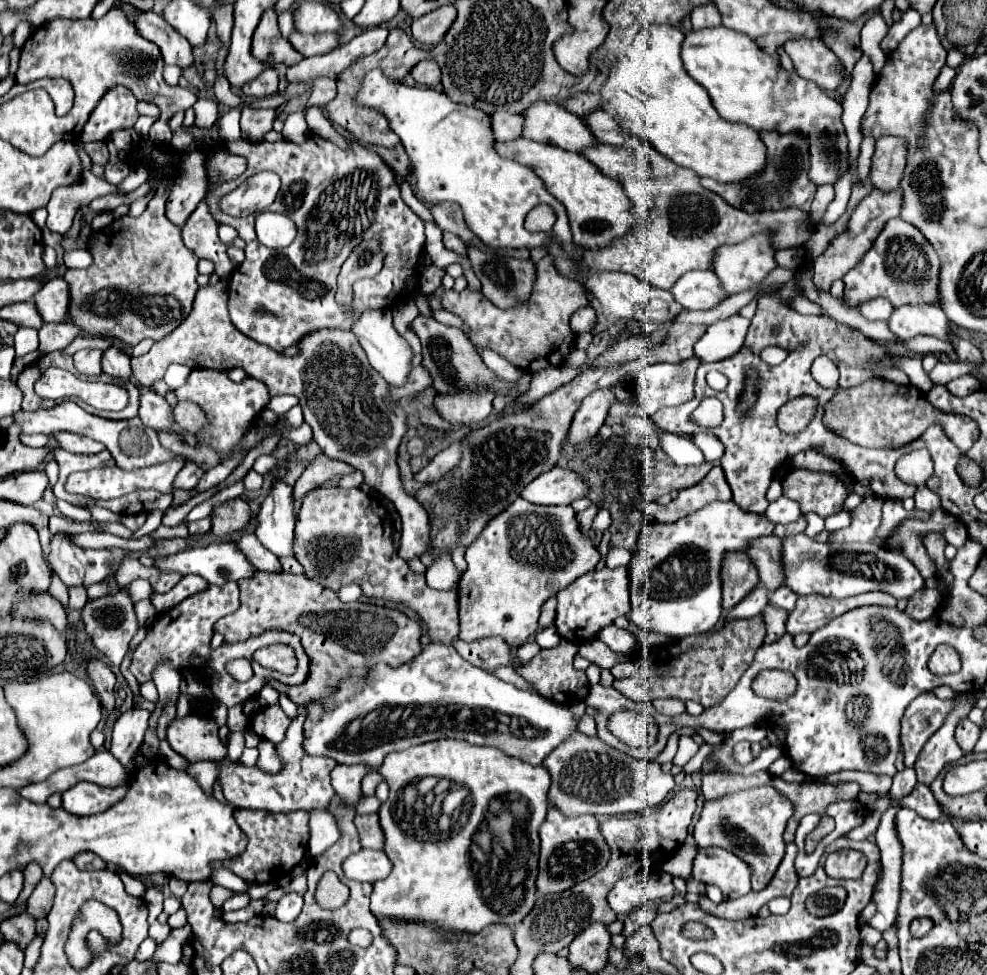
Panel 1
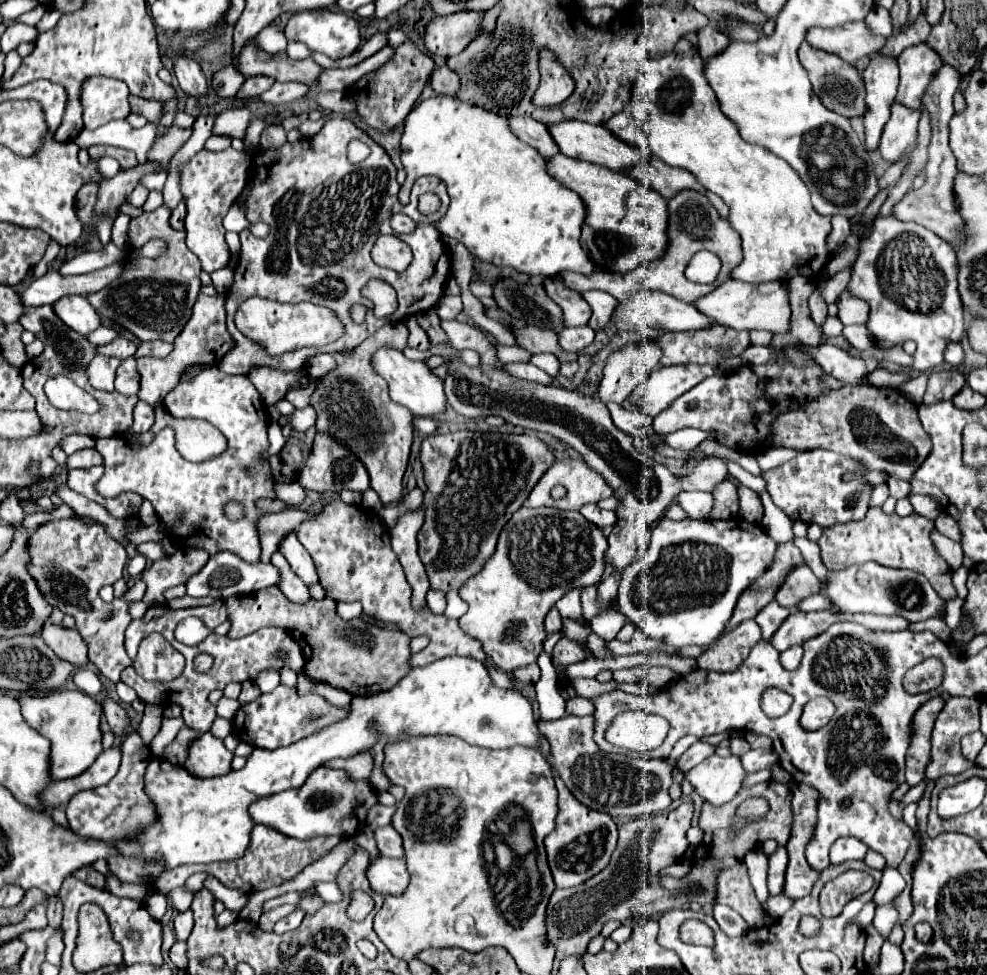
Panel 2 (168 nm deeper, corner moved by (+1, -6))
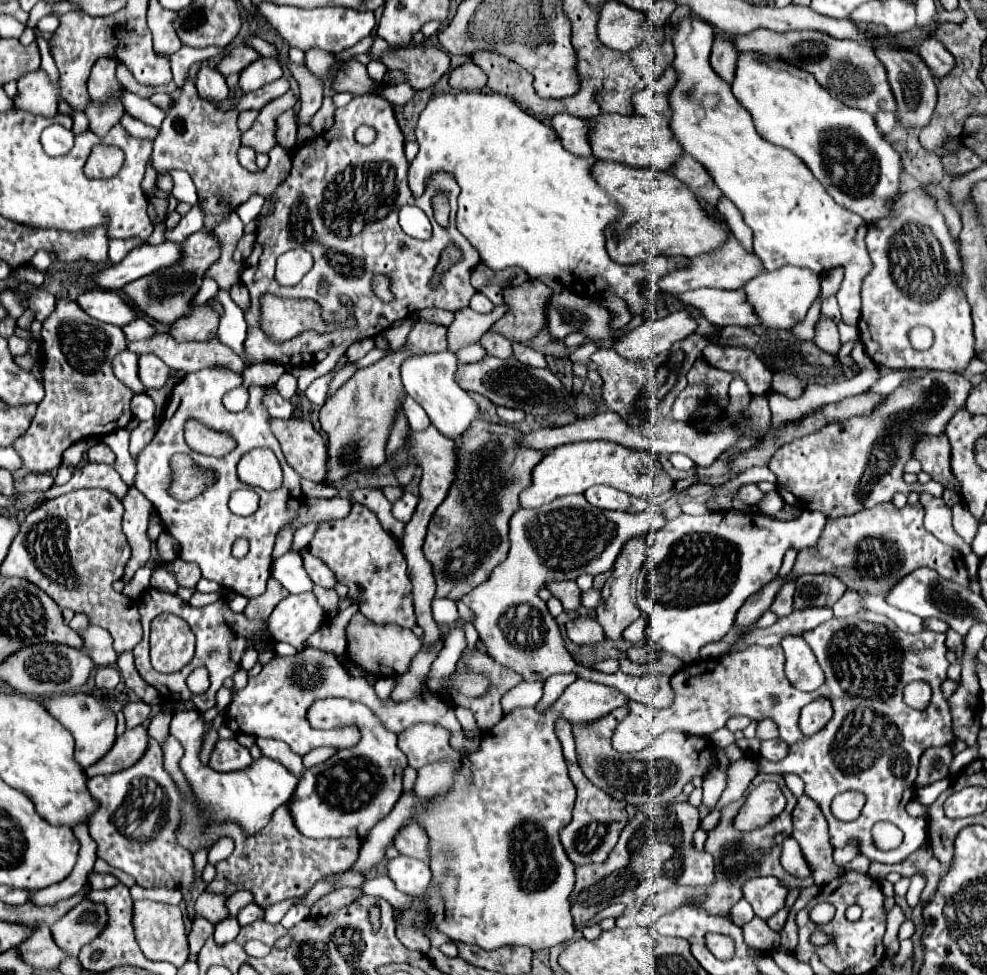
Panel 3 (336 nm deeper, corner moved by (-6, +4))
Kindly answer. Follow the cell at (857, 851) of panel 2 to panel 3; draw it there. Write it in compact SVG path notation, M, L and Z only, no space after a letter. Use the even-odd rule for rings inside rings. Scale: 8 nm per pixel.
M843 847L843 849L835 849L833 853L833 861L839 865L839 867L845 867L851 859L855 859L859 855L859 851L855 851L855 847Z

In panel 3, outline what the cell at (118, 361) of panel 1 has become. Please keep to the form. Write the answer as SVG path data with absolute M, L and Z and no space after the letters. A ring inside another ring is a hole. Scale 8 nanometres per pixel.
M139 355L139 379L147 389L159 389L167 385L171 369L157 355Z

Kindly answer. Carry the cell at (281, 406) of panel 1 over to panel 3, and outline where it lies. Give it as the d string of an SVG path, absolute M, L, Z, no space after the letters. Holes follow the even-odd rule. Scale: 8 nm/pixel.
M377 347L373 348L371 351L369 351L363 358L356 361L355 366L360 369L363 367L367 367L369 365L372 365L373 363L376 363L379 361L379 359L383 358L384 355L387 355L387 353L390 353L392 350L381 350Z

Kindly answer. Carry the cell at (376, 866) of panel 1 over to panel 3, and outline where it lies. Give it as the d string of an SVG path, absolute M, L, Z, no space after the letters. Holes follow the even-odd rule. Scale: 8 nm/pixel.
M397 857L389 861L389 877L403 893L425 895L431 883L431 869L423 861L411 857Z

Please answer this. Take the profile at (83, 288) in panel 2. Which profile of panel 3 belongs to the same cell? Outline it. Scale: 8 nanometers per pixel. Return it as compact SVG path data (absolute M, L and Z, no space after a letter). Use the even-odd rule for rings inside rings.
M165 241L161 245L141 245L131 249L119 265L109 265L109 269L103 269L95 277L95 283L103 289L117 291L135 279L177 265L181 257L181 243Z

